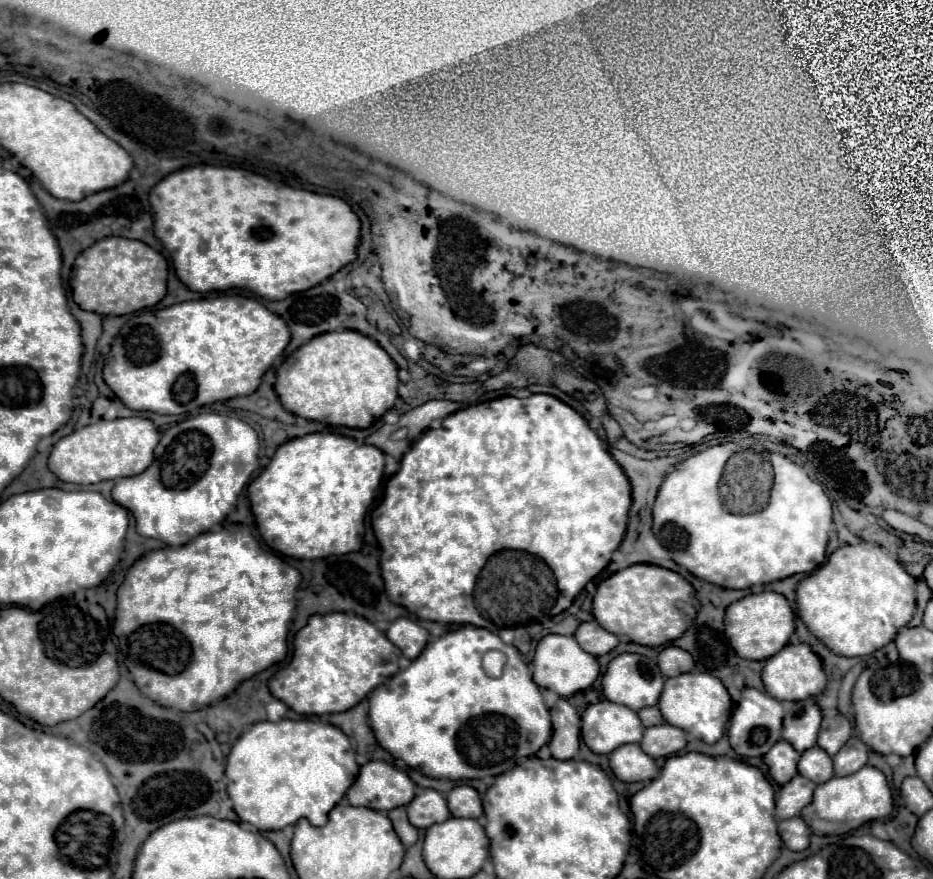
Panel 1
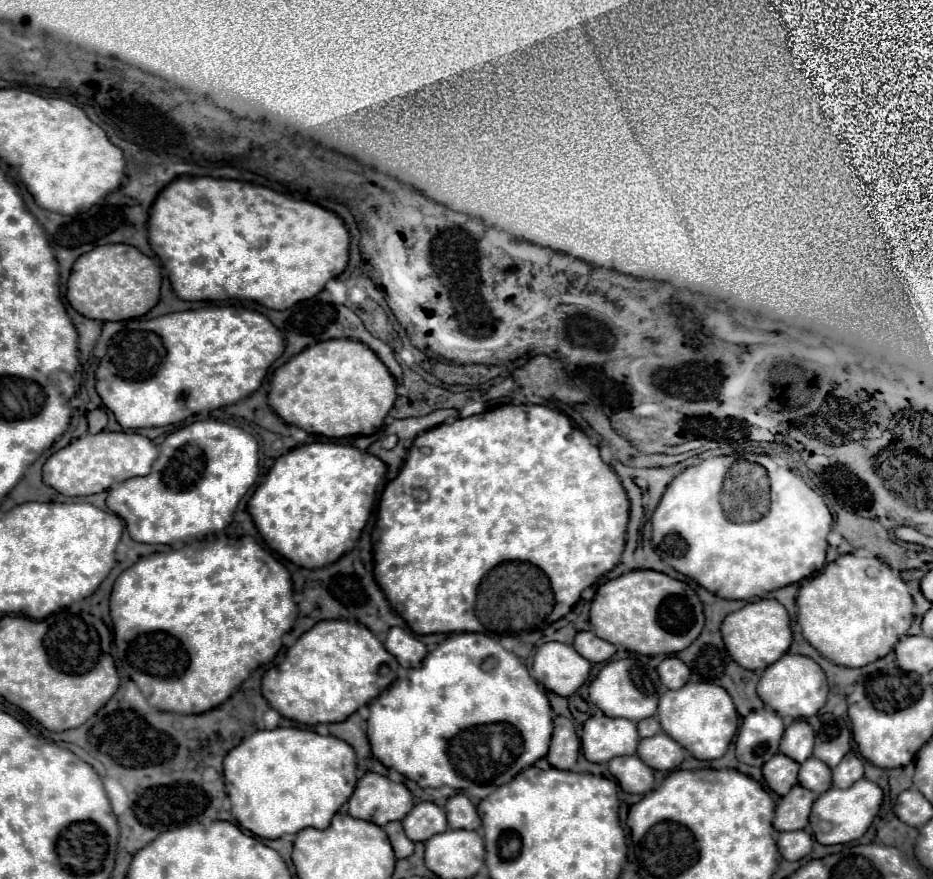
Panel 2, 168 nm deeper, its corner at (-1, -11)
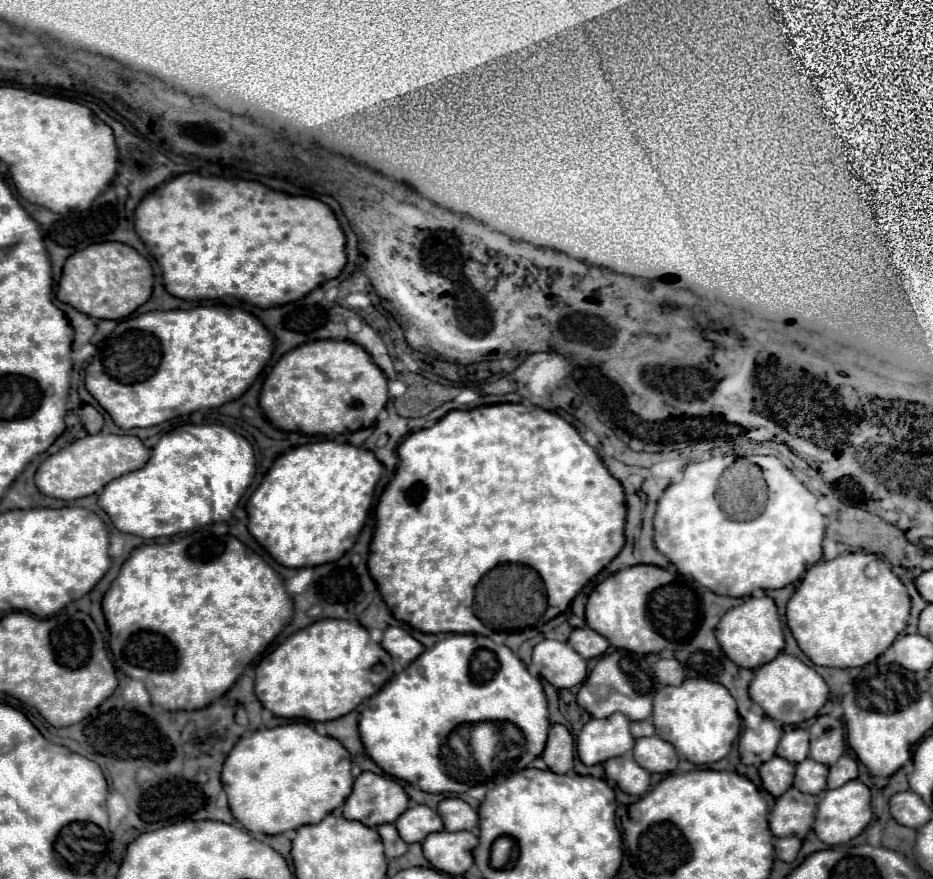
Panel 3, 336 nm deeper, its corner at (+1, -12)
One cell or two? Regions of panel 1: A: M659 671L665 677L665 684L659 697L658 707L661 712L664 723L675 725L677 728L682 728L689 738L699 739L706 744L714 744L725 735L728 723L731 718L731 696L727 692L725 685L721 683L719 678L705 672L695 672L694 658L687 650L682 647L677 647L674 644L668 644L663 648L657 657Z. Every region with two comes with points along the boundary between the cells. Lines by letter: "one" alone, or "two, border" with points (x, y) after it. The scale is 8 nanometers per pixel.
A: two, border (694, 671), (679, 673), (666, 679)

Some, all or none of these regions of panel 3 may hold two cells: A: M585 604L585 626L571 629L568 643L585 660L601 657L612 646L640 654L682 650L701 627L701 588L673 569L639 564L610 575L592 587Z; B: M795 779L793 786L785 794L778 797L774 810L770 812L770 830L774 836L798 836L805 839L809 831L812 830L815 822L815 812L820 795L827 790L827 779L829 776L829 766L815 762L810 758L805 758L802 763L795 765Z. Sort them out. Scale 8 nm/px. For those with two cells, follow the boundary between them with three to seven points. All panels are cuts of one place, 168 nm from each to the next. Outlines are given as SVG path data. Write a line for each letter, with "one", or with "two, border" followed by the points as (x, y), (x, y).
A: two, border (586, 625), (602, 635), (611, 647)
B: two, border (793, 784), (800, 791), (819, 796)

